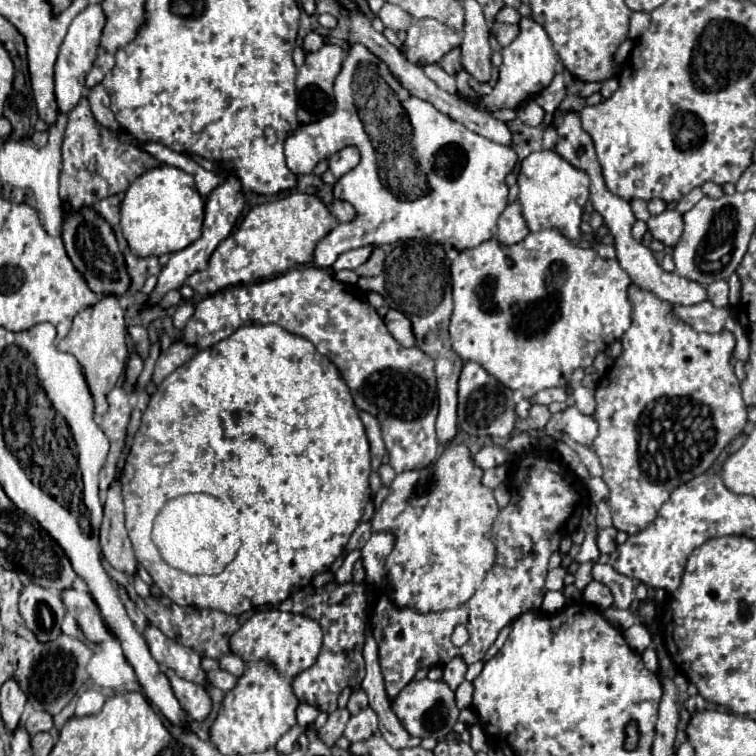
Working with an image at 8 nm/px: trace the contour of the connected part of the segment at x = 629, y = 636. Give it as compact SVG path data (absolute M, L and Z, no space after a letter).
M634 623L632 627L628 627L624 631L624 637L626 637L628 645L632 645L632 649L636 649L636 653L642 653L652 643L652 635L648 633L648 629L642 623Z

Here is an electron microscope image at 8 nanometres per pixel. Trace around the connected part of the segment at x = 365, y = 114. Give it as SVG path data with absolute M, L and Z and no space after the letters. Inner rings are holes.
M358 43L350 47L342 71L336 77L334 95L336 111L330 117L318 123L302 125L296 133L292 133L292 137L288 137L288 141L284 141L286 164L296 175L310 173L318 161L328 159L332 153L340 151L342 145L336 141L344 141L344 145L356 145L362 155L360 163L350 173L342 175L334 185L334 195L350 203L356 211L356 217L348 223L336 225L336 229L332 229L318 243L314 253L314 263L318 267L332 267L338 255L368 245L381 246L413 239L446 243L454 239L454 249L466 251L496 237L496 221L508 201L508 187L504 183L504 177L512 173L518 161L512 147L496 145L496 141L484 139L482 135L468 131L464 125L458 125L456 121L444 117L430 103L412 97L388 73L388 69L384 69L384 63ZM372 141L388 143L388 167L378 165Z

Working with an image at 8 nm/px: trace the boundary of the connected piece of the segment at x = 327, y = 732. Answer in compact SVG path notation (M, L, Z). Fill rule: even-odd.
M336 709L336 711L332 711L332 713L328 715L328 721L324 723L324 727L318 729L320 739L322 739L326 745L330 745L330 747L336 745L338 737L344 733L344 727L346 727L348 719L350 719L348 709Z

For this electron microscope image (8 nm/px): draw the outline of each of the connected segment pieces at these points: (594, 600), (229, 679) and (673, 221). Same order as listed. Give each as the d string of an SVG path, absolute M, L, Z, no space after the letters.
M590 581L590 583L582 589L582 597L584 597L588 603L592 603L594 607L598 607L598 609L606 609L606 607L612 605L612 595L610 595L610 591L608 591L602 583L598 583L598 581Z
M216 669L216 671L206 671L206 679L212 683L212 685L216 685L216 687L220 687L222 691L228 691L228 689L232 689L234 687L234 683L236 683L236 679L230 675L230 673L226 673L226 671L222 671L222 669Z
M666 209L660 215L650 215L646 225L652 237L664 243L666 247L676 245L676 241L680 239L680 229L684 229L682 215L676 209Z

